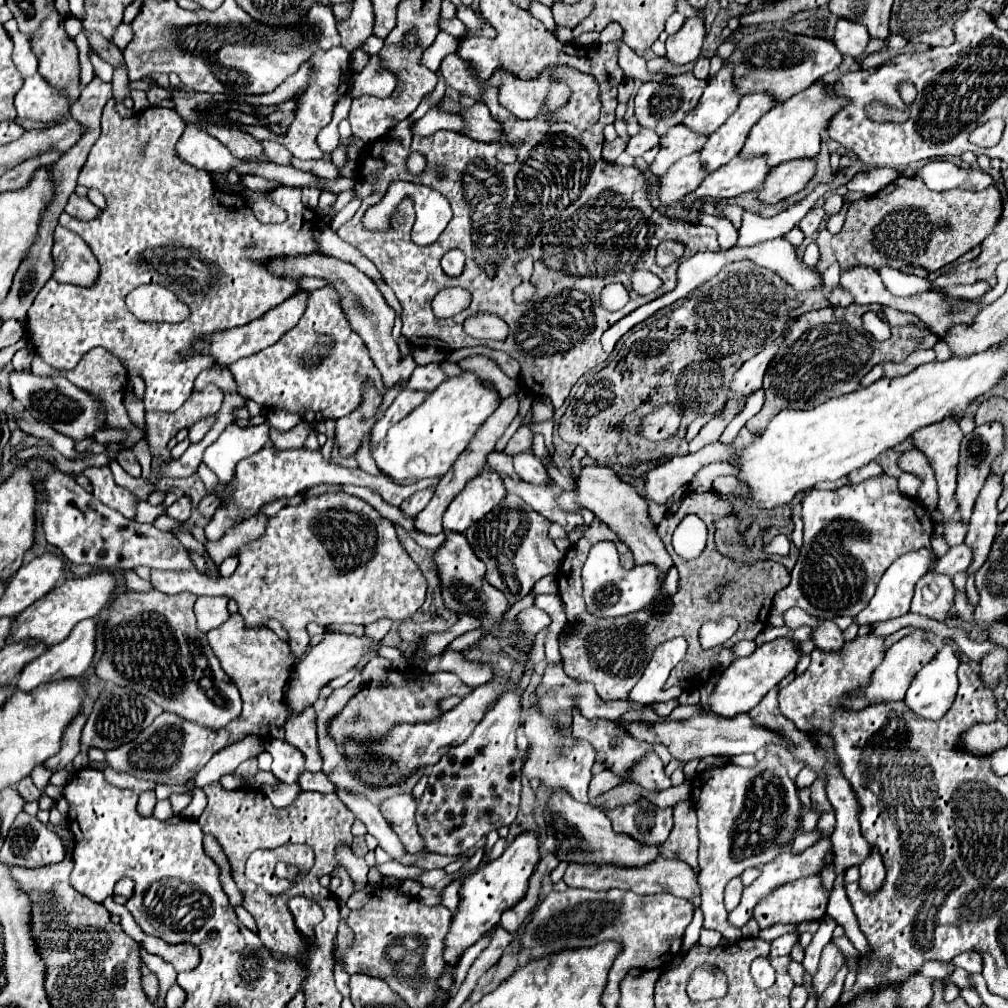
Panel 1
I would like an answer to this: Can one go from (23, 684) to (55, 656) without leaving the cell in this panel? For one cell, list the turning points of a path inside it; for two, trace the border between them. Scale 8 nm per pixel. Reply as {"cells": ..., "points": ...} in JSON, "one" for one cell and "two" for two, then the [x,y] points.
{"cells":"one","points":[[51,671]]}

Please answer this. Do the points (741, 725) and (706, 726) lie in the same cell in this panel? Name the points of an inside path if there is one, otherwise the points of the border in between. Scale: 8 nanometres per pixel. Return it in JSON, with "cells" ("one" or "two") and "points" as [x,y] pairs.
{"cells":"one","points":[[724,728]]}

